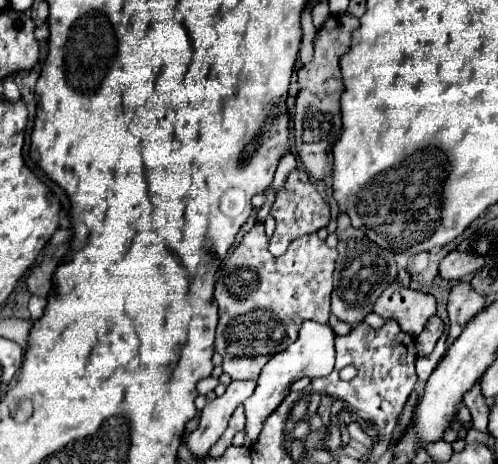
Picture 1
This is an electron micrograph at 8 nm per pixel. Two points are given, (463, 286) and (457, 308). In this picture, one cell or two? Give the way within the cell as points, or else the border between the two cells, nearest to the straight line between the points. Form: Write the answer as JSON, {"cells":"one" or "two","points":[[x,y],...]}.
{"cells":"one","points":[[462,298]]}

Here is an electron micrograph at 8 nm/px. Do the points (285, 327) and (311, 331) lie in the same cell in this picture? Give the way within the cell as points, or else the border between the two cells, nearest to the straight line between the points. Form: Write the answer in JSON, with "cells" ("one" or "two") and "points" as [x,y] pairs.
{"cells":"two","points":[[257,382],[266,363],[274,355],[285,351],[296,341],[304,321],[312,320],[321,324],[331,323]]}

